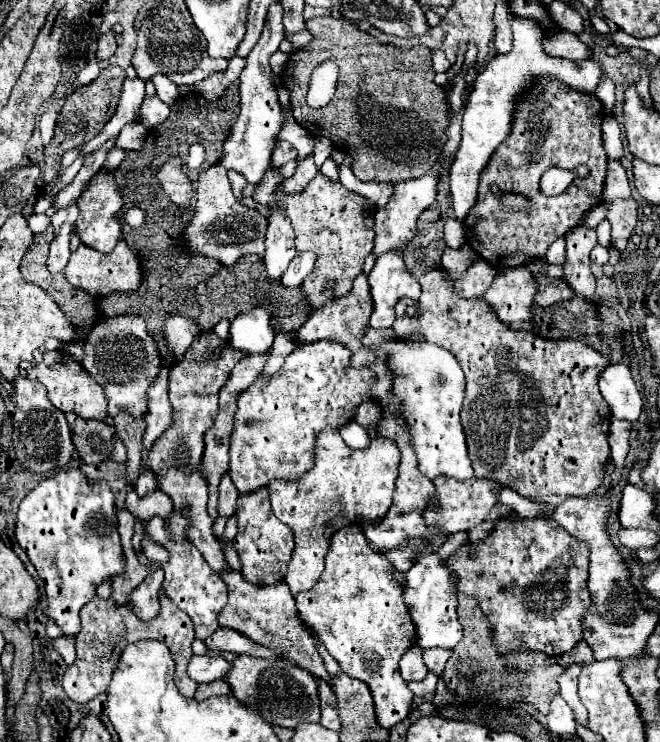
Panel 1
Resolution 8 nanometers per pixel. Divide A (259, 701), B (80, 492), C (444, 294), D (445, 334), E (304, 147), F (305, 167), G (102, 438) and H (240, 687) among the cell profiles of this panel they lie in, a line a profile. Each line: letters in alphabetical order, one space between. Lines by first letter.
A H
B
C D
E
F
G

